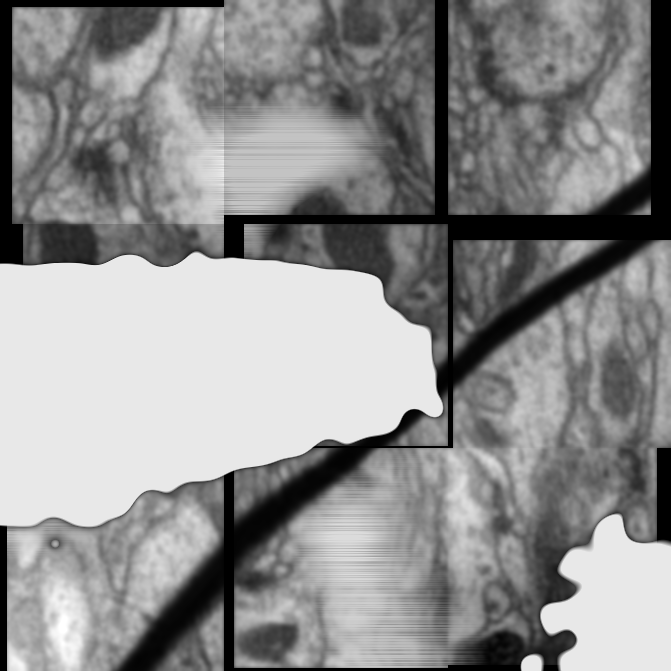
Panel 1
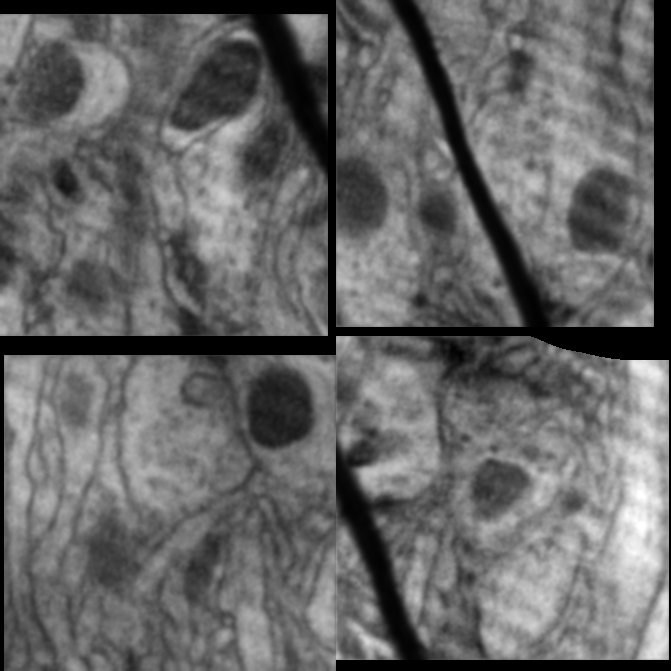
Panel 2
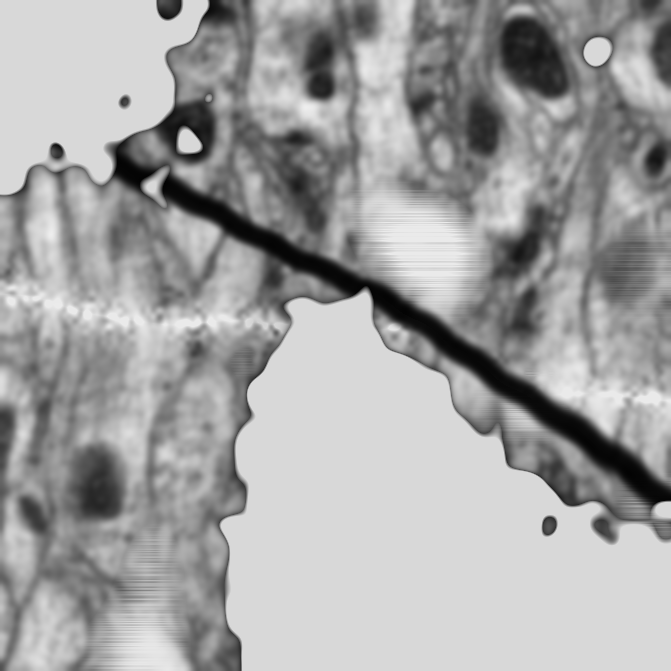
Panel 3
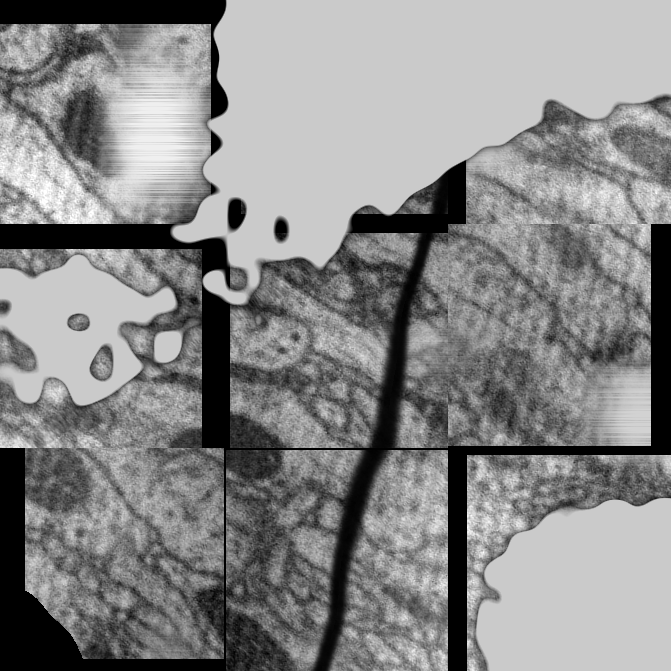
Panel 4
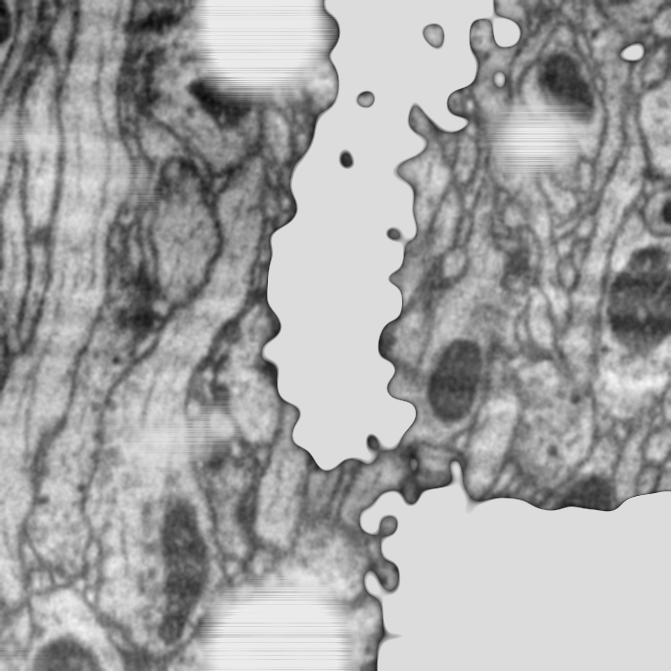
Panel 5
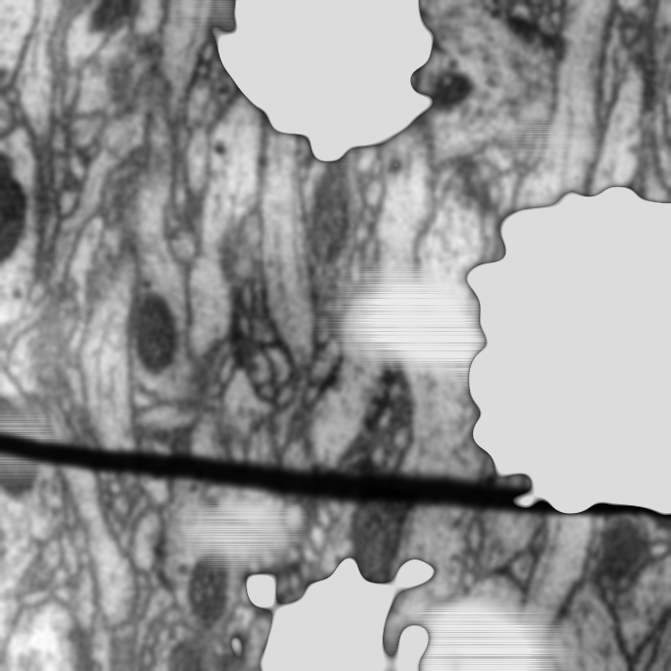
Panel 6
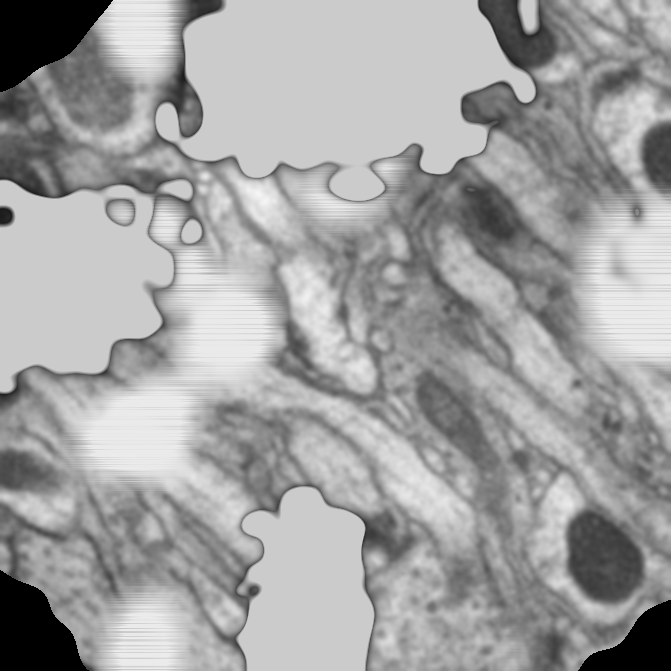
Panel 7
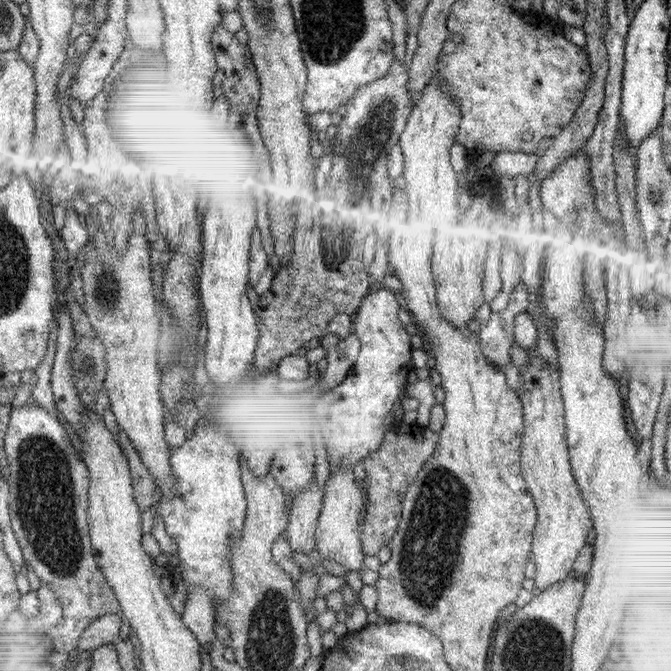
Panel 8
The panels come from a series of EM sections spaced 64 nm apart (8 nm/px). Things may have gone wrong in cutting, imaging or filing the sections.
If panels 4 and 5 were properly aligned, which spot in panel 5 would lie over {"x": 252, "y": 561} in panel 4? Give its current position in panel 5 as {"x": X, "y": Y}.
{"x": 512, "y": 487}

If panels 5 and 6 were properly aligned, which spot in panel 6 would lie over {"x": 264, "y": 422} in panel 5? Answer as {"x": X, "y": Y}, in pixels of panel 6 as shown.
{"x": 330, "y": 430}

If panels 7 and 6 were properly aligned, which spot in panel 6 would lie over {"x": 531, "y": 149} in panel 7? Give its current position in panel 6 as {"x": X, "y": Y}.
{"x": 78, "y": 348}

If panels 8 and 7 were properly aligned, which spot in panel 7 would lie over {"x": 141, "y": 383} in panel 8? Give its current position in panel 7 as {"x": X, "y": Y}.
{"x": 497, "y": 168}

